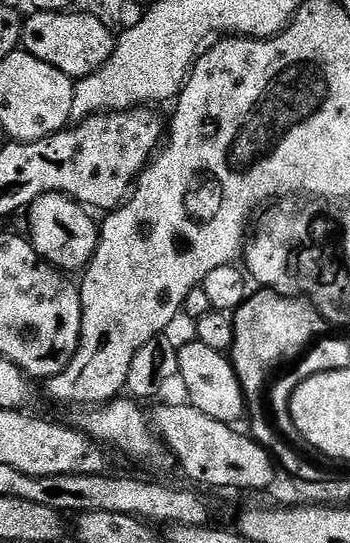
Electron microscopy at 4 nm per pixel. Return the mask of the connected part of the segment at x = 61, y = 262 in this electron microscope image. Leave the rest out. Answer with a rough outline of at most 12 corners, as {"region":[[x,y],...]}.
{"region":[[68,194],[26,214],[35,251],[64,272],[95,255],[99,226]]}

